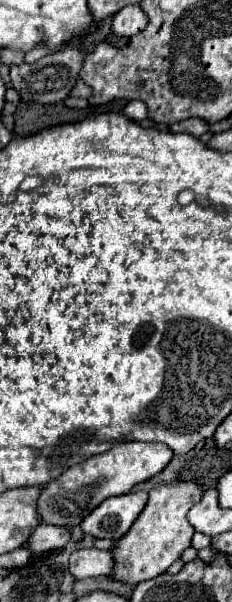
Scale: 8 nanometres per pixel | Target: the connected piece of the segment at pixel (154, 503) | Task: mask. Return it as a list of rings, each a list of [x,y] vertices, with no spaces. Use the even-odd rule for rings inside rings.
[[[195,480],[155,486],[149,492],[149,502],[141,516],[113,548],[115,568],[111,576],[115,576],[115,580],[139,584],[163,574],[175,560],[179,560],[181,554],[191,546],[191,538],[195,534],[187,520],[187,512],[193,508],[193,504],[197,504],[197,500],[201,500],[203,494],[203,486]]]

